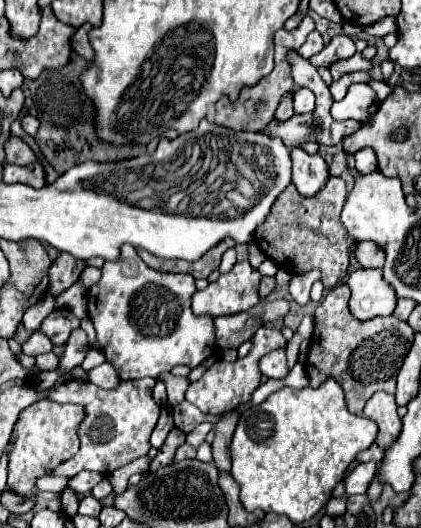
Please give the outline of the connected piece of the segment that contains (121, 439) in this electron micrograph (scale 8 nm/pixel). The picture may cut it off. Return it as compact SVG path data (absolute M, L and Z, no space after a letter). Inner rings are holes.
M141 378L141 380L121 380L117 388L103 390L91 382L67 382L55 388L49 398L55 402L75 402L83 404L87 416L79 428L81 448L79 452L69 458L67 462L55 468L55 476L77 476L81 470L95 470L103 476L109 476L117 468L133 462L139 456L147 456L151 444L149 436L157 424L161 414L161 404L153 400L153 386L155 378Z

